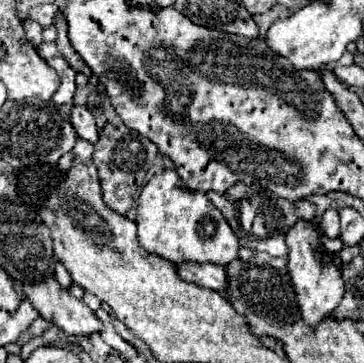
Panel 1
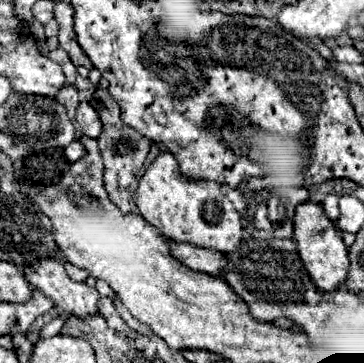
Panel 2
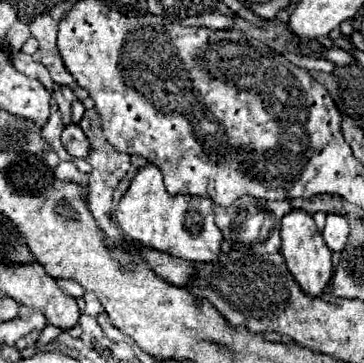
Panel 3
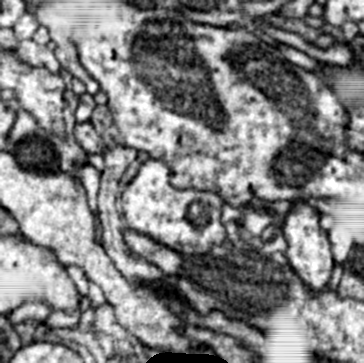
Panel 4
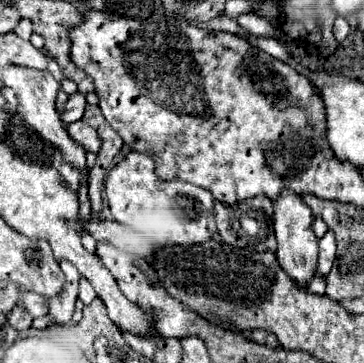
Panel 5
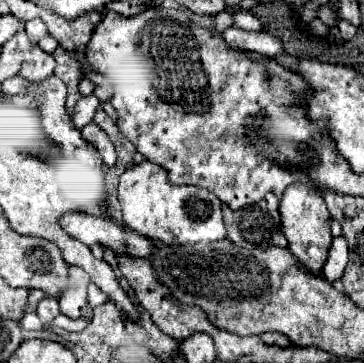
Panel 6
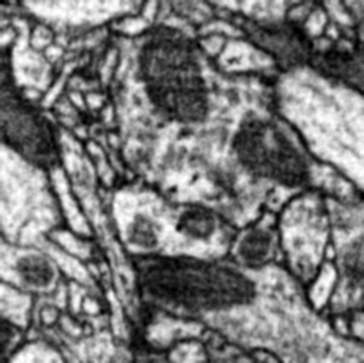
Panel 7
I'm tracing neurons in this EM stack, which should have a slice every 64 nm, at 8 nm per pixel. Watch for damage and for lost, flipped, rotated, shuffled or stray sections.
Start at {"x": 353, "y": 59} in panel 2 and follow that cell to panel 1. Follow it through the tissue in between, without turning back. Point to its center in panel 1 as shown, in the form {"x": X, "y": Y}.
{"x": 357, "y": 76}

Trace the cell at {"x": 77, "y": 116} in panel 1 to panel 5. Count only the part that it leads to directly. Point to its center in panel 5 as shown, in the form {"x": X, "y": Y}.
{"x": 92, "y": 143}

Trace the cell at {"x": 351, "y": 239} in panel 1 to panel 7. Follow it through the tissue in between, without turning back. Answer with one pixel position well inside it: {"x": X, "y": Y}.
{"x": 319, "y": 292}

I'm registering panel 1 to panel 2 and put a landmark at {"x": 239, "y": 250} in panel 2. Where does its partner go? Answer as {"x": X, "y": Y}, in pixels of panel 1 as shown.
{"x": 228, "y": 262}

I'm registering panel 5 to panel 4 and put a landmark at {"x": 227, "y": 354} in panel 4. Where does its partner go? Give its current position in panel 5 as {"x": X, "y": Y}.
{"x": 219, "y": 351}

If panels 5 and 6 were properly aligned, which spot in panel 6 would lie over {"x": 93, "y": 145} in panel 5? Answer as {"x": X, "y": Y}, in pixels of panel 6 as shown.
{"x": 104, "y": 151}

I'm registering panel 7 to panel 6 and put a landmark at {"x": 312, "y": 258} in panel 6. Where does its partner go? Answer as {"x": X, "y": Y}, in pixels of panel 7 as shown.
{"x": 304, "y": 278}

